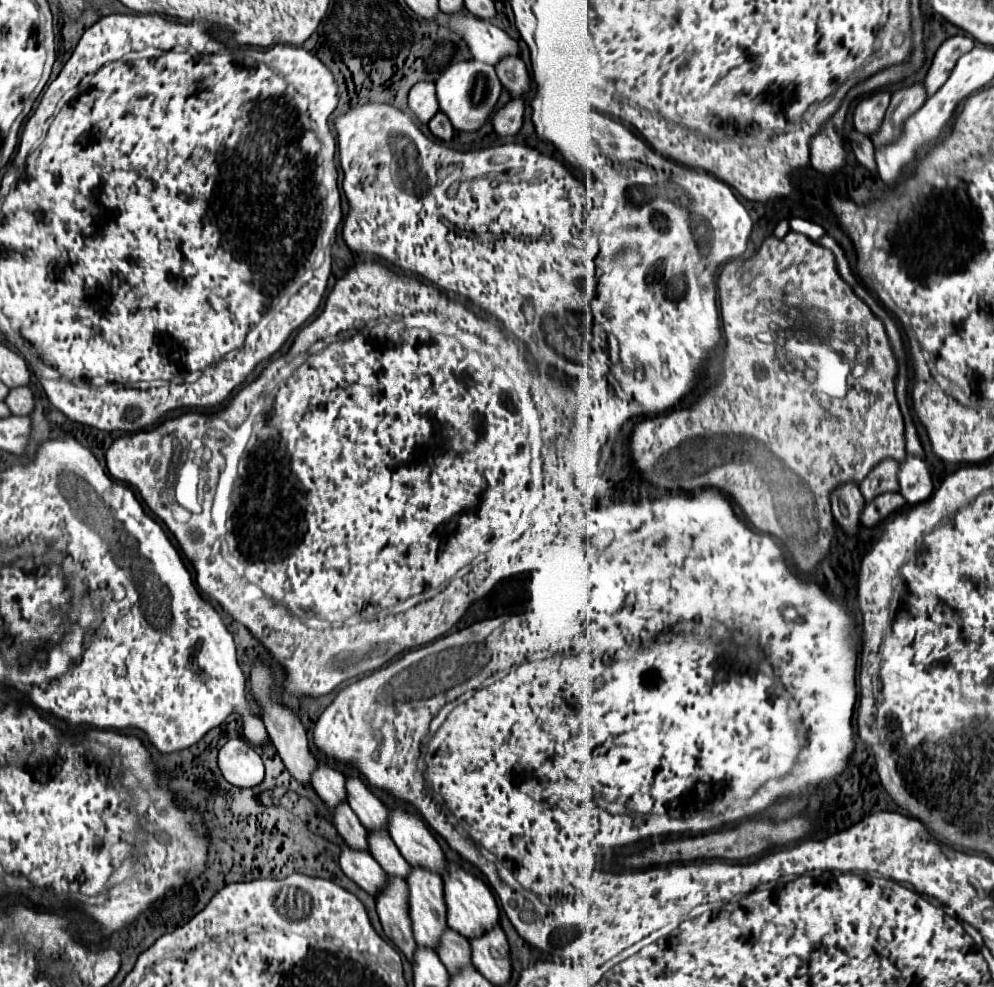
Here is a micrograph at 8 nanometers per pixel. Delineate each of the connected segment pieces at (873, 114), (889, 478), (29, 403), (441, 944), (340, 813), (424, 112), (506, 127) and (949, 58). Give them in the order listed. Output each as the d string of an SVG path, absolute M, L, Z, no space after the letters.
M876 91L870 97L862 99L856 105L854 115L852 115L854 127L864 135L872 135L884 119L888 103L890 103L890 93L888 91Z
M884 459L884 461L880 461L880 463L868 473L868 477L860 483L860 491L862 491L864 499L870 501L870 499L874 499L874 497L880 495L880 493L898 491L896 471L898 471L898 461L894 461L894 459Z
M28 387L10 389L10 393L4 399L4 403L8 405L8 409L14 415L28 415L34 409L34 397L32 397L32 391Z
M444 929L442 937L436 945L436 953L448 971L454 971L454 967L472 965L470 963L470 947L468 947L466 939L452 929Z
M340 801L334 811L332 811L332 821L338 829L338 833L342 835L342 839L346 843L350 843L350 847L366 847L366 829L360 823L360 819L354 815L354 811L350 809L350 805L346 801Z
M428 81L416 83L416 85L410 89L410 93L408 93L408 105L410 105L412 113L414 113L422 123L428 123L430 117L434 117L434 113L438 111L438 101L436 101L434 83L428 83Z
M510 99L504 107L500 107L492 113L494 131L502 137L516 135L522 127L522 115L524 115L524 101L522 99Z
M954 35L954 37L948 37L936 51L934 59L932 59L932 65L926 73L926 79L924 79L924 85L926 85L926 91L928 95L934 95L936 89L940 89L944 85L944 81L948 79L952 67L956 65L958 57L966 51L970 51L974 47L974 39L968 37L968 35Z

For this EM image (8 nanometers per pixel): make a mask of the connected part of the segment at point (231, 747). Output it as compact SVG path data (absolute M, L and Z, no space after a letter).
M242 737L230 739L218 753L224 779L238 787L254 787L264 779L264 763L258 751Z

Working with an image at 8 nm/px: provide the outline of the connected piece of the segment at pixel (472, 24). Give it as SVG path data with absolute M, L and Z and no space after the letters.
M470 13L448 15L448 29L462 37L472 51L472 57L482 63L498 63L502 55L516 55L518 43L508 33L492 25L488 19L478 19Z

